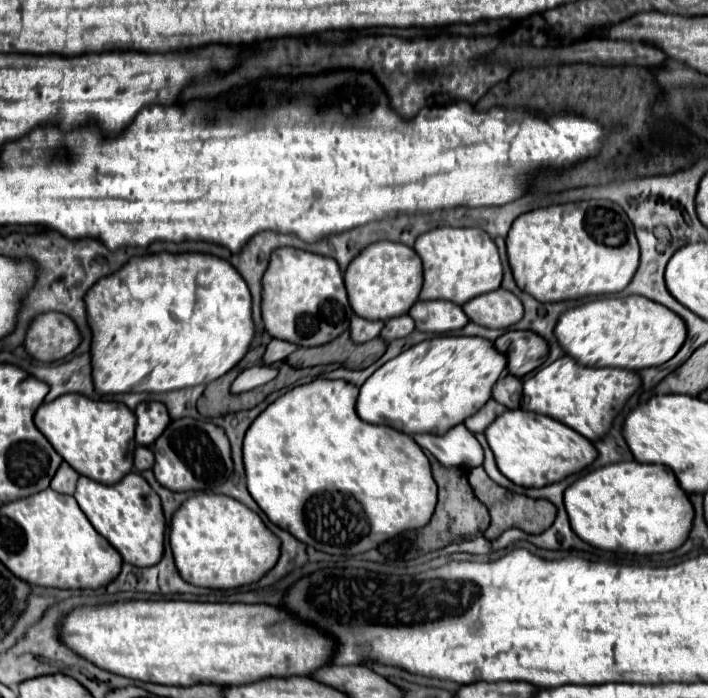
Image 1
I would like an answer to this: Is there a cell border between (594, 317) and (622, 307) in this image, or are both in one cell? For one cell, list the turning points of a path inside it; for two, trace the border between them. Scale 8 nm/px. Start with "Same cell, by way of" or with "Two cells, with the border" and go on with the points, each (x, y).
Same cell, by way of (606, 309)

